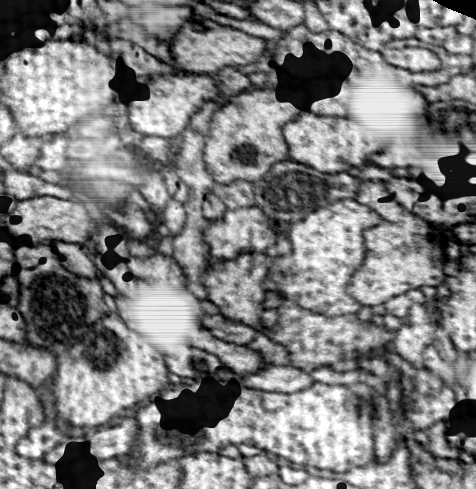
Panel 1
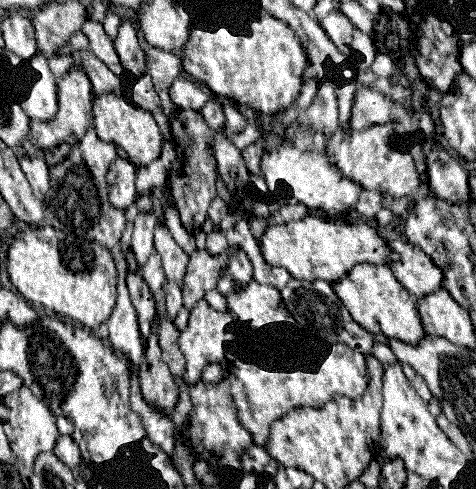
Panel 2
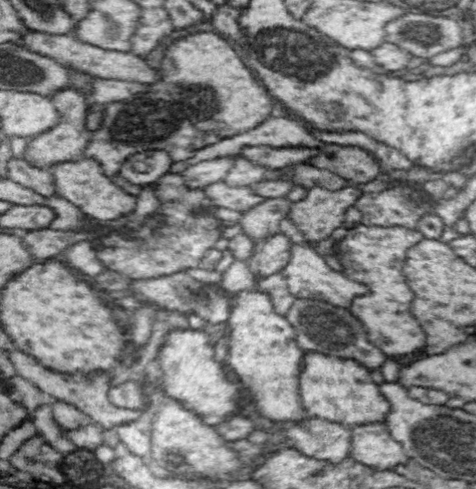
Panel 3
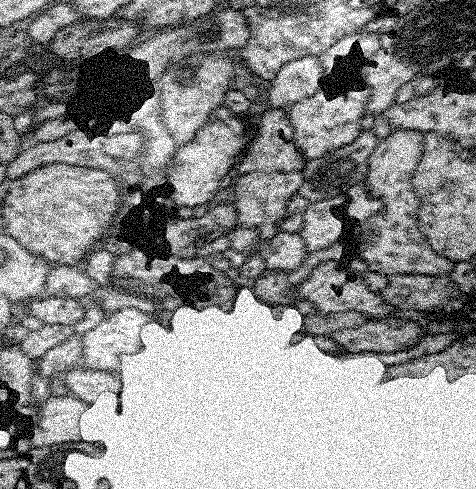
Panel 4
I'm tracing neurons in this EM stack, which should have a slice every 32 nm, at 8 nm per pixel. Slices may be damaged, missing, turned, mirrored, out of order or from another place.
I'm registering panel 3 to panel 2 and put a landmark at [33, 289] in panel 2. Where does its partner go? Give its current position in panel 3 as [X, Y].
[223, 53]

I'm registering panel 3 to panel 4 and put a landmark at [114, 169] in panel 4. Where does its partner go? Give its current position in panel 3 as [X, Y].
[116, 369]

